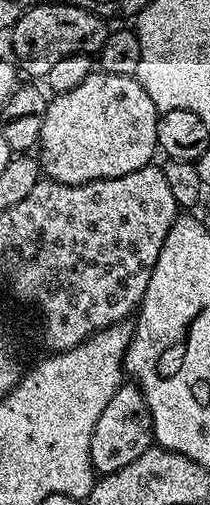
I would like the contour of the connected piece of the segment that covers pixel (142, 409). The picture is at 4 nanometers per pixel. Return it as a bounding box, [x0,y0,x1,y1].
[90,384,153,476]

